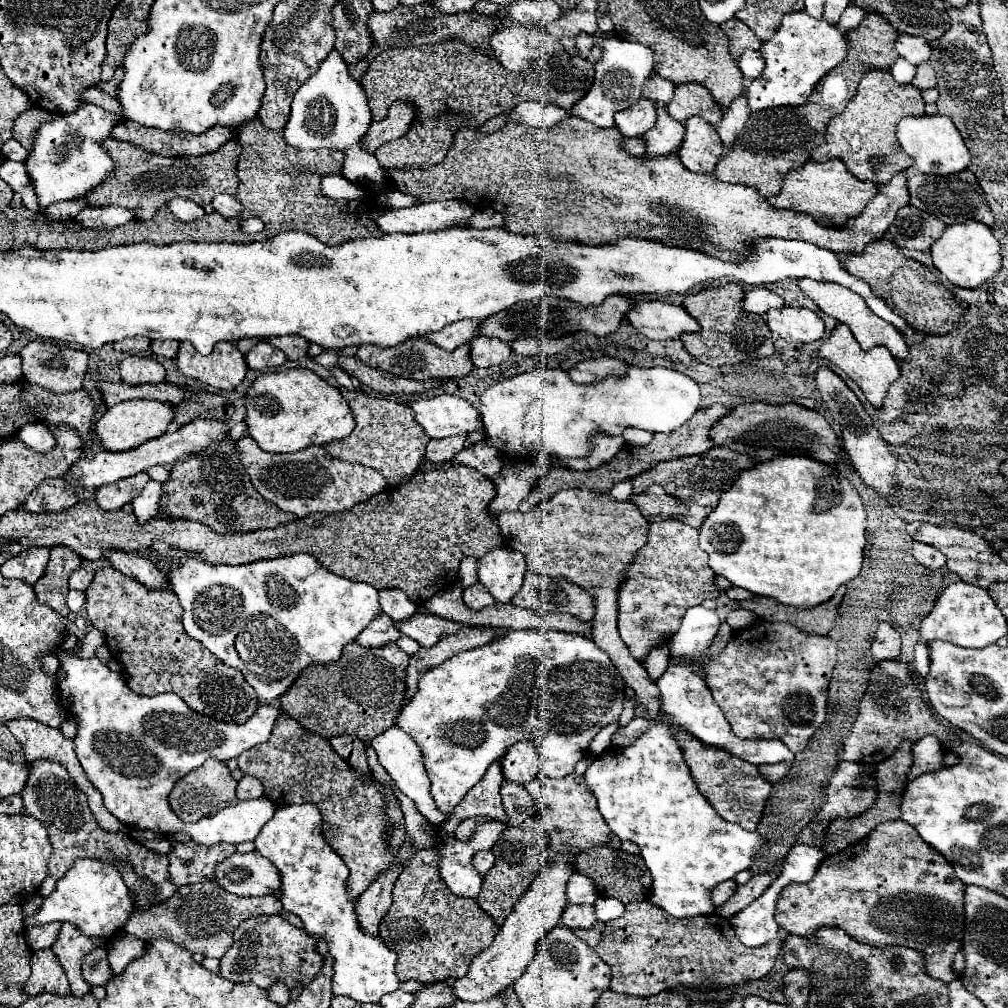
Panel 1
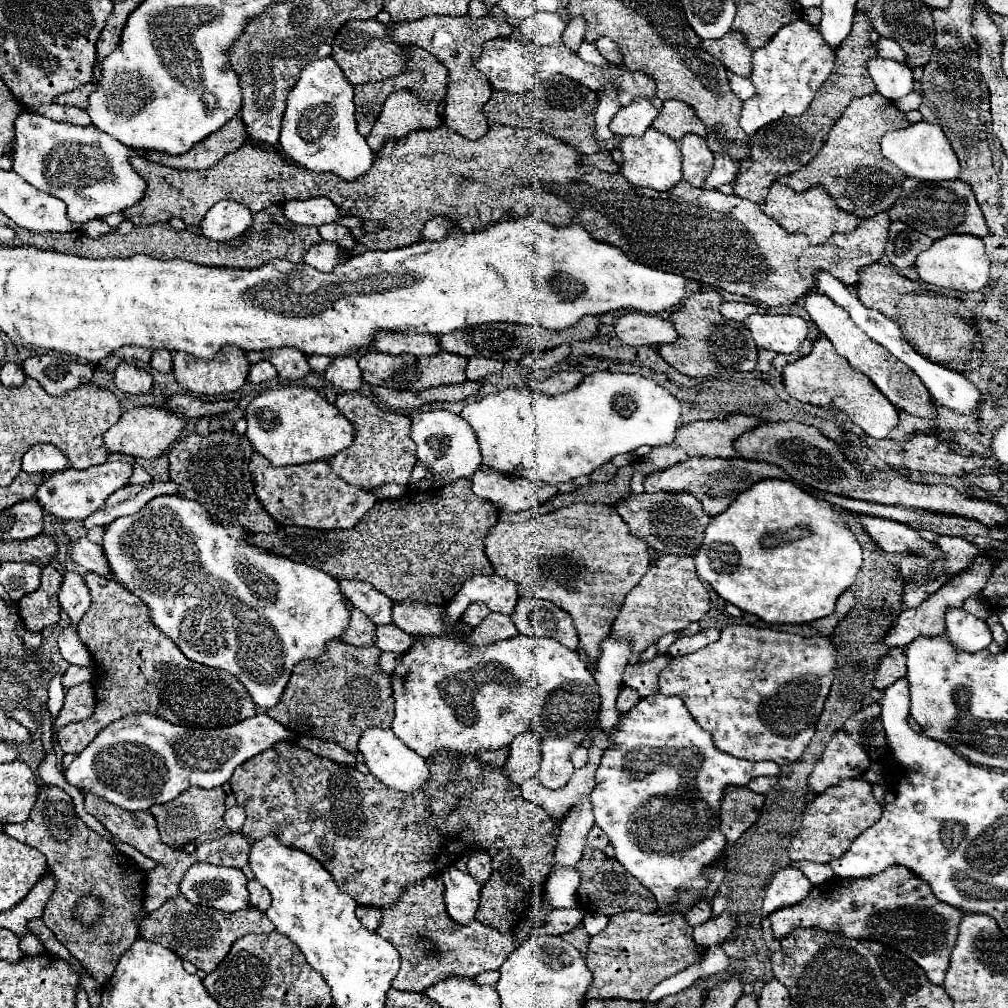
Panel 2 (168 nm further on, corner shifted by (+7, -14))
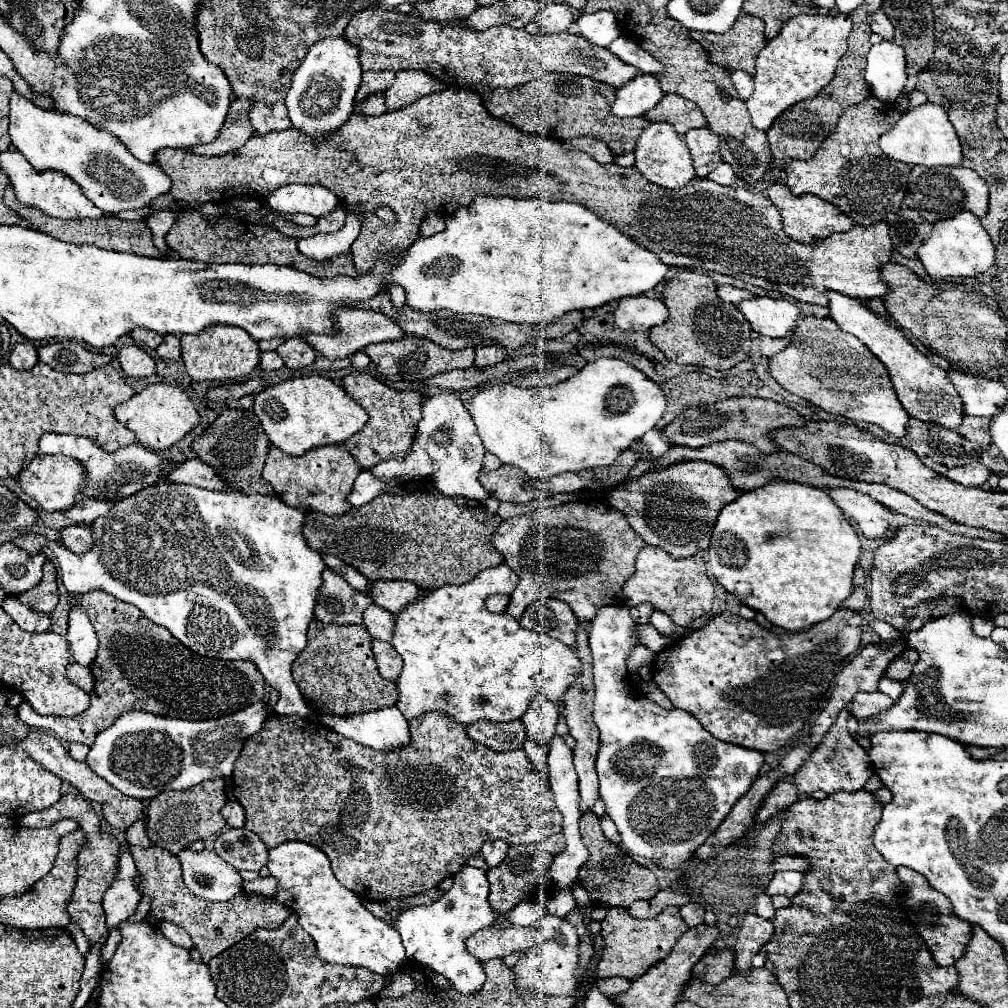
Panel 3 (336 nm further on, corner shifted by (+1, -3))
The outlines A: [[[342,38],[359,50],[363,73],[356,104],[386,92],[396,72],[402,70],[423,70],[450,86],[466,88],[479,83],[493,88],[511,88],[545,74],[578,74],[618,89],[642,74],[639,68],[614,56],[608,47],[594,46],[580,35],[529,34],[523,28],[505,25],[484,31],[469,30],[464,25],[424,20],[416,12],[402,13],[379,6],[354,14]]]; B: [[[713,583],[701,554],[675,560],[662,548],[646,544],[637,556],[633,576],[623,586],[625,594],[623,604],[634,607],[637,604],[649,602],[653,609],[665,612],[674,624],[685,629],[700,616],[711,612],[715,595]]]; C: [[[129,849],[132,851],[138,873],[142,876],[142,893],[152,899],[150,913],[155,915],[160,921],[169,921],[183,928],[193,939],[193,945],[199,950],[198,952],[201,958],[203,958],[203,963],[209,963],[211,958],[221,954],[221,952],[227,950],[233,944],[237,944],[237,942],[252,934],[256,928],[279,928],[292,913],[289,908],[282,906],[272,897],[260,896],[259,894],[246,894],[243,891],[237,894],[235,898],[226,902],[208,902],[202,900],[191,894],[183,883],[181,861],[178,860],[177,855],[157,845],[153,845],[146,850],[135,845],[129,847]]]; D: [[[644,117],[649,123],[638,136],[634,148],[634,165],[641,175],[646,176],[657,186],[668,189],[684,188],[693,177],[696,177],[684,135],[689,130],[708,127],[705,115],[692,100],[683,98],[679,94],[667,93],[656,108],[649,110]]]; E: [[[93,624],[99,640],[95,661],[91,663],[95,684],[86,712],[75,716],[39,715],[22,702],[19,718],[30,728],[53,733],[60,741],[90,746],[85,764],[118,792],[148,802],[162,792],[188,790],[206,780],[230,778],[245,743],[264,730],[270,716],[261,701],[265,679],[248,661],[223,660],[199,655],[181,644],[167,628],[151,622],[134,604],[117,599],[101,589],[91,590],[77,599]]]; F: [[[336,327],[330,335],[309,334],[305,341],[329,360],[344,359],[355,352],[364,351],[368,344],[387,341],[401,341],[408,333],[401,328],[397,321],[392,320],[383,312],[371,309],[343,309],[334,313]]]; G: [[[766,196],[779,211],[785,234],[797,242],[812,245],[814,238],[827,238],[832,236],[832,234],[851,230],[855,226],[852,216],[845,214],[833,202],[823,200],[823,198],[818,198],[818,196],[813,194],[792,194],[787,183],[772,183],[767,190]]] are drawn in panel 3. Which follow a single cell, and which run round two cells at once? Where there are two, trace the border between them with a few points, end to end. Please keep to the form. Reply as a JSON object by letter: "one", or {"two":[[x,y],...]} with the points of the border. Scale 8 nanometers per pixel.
{"A":{"two":[[363,71],[391,70],[395,73]]},"B":"one","C":"one","D":{"two":[[649,123],[659,120],[667,121],[683,137]]},"E":{"two":[[261,701],[229,715],[196,720],[129,709],[106,727],[90,746]]},"F":"one","G":"one"}

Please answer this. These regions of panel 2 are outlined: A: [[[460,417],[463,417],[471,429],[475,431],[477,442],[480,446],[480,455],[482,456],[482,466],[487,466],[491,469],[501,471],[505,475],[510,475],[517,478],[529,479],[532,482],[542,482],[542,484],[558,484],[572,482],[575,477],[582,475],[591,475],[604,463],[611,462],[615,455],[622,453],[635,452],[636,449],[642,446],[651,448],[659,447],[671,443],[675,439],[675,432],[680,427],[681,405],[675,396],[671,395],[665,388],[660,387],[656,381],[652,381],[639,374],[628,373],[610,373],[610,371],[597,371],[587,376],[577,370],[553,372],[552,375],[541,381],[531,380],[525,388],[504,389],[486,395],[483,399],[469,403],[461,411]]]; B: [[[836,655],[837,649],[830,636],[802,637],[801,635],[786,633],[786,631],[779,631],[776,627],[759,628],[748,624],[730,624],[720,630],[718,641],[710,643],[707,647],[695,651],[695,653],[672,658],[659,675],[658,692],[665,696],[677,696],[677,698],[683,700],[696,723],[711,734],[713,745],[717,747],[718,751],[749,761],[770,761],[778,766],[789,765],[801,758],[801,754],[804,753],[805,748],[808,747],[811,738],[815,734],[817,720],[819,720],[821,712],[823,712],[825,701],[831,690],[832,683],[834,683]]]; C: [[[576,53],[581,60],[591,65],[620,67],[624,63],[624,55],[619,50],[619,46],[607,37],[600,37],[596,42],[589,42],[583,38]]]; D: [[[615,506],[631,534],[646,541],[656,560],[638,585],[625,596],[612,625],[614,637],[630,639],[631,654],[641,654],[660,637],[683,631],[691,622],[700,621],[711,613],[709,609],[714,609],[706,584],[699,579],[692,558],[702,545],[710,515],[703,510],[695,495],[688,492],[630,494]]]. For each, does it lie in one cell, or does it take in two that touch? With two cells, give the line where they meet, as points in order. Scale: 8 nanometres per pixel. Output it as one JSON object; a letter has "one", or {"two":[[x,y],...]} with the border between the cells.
{"A":{"two":[[584,376],[577,386],[558,394],[541,394],[526,387]]},"B":"one","C":{"two":[[596,42],[597,50],[611,65]]},"D":{"two":[[654,555],[670,553],[688,555],[691,558]]}}

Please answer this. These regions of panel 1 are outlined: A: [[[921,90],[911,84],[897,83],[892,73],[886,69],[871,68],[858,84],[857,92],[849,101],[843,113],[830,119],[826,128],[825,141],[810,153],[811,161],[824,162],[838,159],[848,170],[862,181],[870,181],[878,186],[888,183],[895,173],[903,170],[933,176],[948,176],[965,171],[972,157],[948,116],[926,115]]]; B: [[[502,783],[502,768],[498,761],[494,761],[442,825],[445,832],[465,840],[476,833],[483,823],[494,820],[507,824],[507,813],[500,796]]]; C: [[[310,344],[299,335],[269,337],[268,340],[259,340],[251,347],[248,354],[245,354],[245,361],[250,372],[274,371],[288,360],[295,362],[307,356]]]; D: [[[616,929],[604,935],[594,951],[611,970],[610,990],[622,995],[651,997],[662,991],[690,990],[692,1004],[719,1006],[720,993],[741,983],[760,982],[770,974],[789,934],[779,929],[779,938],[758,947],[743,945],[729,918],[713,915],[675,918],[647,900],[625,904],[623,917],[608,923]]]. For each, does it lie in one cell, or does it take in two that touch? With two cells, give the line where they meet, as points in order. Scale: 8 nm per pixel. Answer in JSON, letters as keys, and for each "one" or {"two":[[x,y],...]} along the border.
{"A":{"two":[[925,114],[903,117],[896,126],[898,144],[909,155],[912,169]]},"B":{"two":[[492,819],[484,815],[469,816],[453,830],[453,834]]},"C":{"two":[[266,340],[275,348],[281,350],[289,359]]},"D":"one"}

